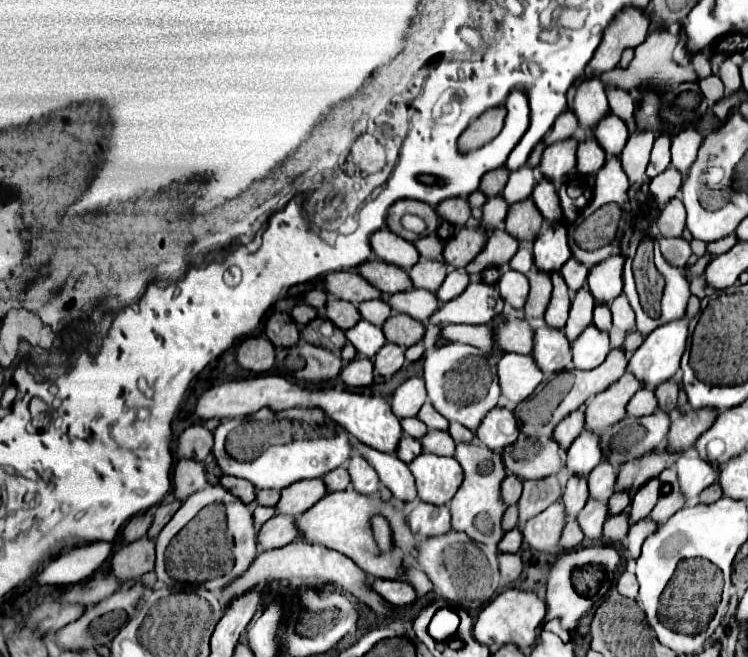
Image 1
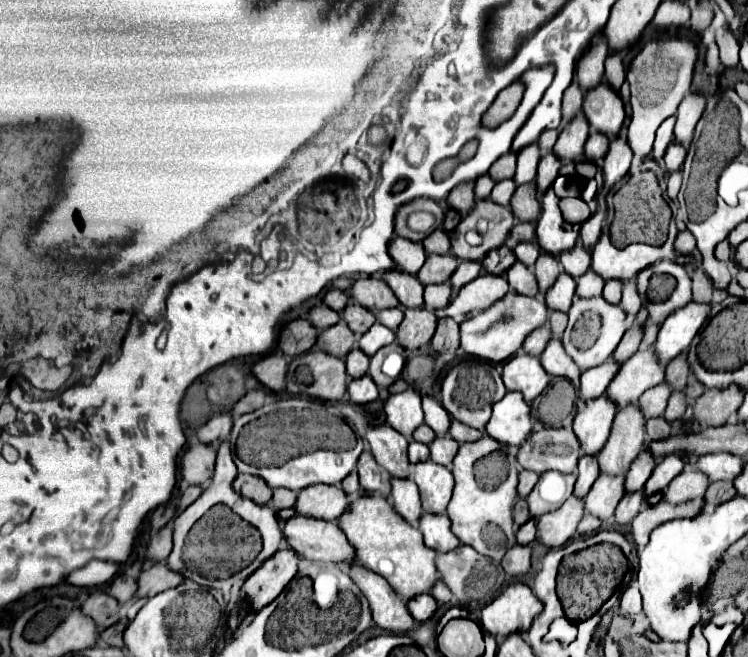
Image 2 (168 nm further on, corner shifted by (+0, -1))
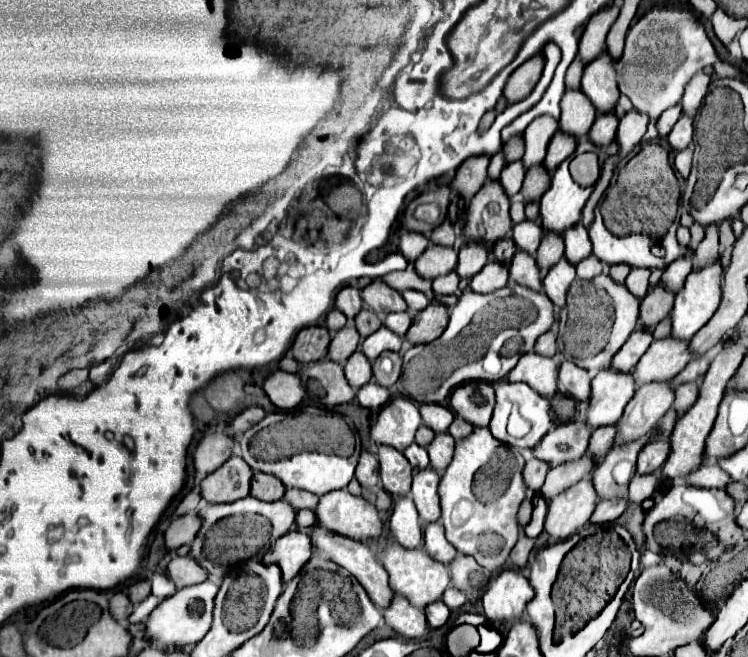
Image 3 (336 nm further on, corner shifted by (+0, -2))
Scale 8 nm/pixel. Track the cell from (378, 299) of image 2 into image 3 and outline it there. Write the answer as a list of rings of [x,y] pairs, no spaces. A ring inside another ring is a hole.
[[[374,280],[370,282],[364,290],[362,290],[362,300],[370,306],[370,310],[374,310],[376,314],[388,314],[388,308],[408,308],[404,304],[404,298],[400,292],[396,292],[394,288],[390,288],[386,282],[382,280]]]

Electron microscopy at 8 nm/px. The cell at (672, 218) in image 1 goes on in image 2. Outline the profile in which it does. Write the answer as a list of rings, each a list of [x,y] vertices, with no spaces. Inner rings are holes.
[[[678,169],[678,171],[674,171],[674,173],[668,175],[668,197],[670,199],[676,199],[680,183],[682,183],[682,169]]]

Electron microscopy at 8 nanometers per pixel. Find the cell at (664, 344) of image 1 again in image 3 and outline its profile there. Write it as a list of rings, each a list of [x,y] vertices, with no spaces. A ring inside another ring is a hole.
[[[720,262],[716,264],[710,264],[702,270],[694,270],[684,288],[676,294],[676,300],[674,300],[674,308],[672,308],[672,338],[678,338],[678,340],[692,340],[692,336],[714,316],[714,312],[718,310],[720,306],[720,296],[722,296],[722,290],[720,290],[720,284],[722,284],[722,266]]]

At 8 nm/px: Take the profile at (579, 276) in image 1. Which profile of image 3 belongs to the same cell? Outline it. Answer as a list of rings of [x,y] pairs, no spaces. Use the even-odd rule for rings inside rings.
[[[582,224],[580,228],[570,228],[568,232],[564,232],[564,246],[566,246],[564,256],[574,266],[592,254],[592,244]]]

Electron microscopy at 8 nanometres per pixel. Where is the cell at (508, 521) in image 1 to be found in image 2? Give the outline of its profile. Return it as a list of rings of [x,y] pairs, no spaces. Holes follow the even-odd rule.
[[[518,499],[518,503],[514,505],[514,527],[518,529],[528,519],[530,519],[530,515],[528,515],[528,503],[524,499]]]

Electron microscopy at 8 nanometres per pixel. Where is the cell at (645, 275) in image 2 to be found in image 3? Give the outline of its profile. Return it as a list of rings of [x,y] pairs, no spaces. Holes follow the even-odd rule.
[[[680,258],[680,260],[674,260],[672,264],[668,264],[664,268],[664,274],[660,278],[660,284],[664,288],[668,288],[670,292],[680,292],[684,288],[684,282],[686,282],[686,276],[692,272],[692,258]]]

